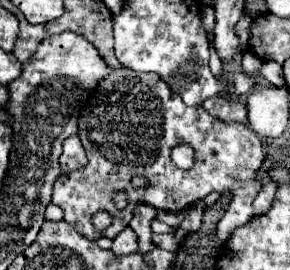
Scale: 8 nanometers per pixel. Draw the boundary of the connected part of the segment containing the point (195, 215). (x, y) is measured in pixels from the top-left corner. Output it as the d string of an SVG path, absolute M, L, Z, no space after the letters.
M196 205L196 207L192 207L190 213L186 213L186 217L184 217L184 221L182 221L182 229L188 231L188 233L198 231L204 211L206 211L206 205Z

